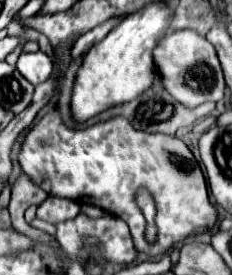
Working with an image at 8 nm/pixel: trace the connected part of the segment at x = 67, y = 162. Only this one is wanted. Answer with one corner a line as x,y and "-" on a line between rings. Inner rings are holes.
52,109
26,135
26,139
22,143
22,151
18,155
18,161
24,169
24,173
38,187
42,187
48,195
72,199
76,203
90,203
90,205
96,205
96,207
104,209
110,215
116,215
116,217
124,219
130,227
134,247
140,253
150,255
150,257
166,255
174,245
178,245
180,241
192,237
192,233
196,229
200,229
200,227
212,229
216,225
216,209
210,205
204,175
200,171
198,161
194,159
194,155
186,147
186,143
180,141
178,137
140,133
140,131
132,129
132,125
128,125
128,121
124,121
124,117
114,117
110,121
96,123
96,125
84,129
84,131
72,131
72,129
66,129
62,125
58,111
-
138,189
146,189
152,195
154,203
156,203
158,241
154,245
148,245
146,239
144,239
146,219
144,219
142,211
136,205

